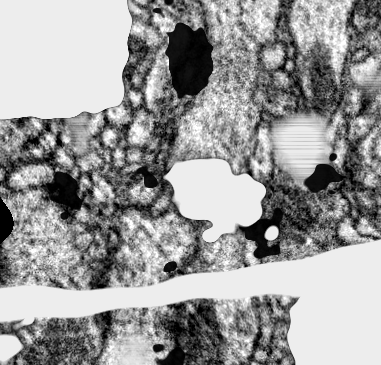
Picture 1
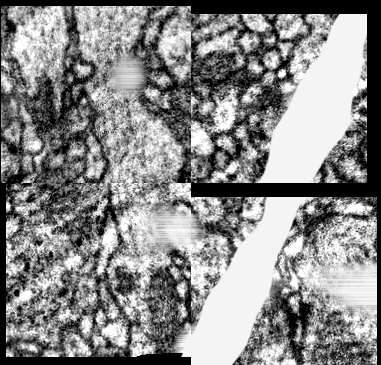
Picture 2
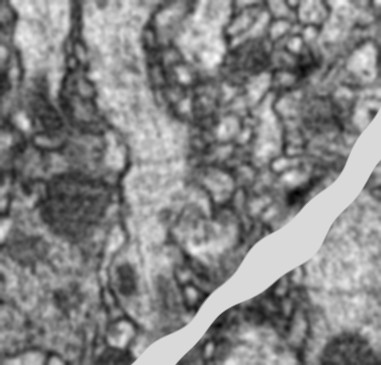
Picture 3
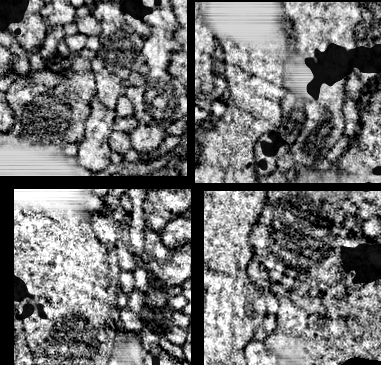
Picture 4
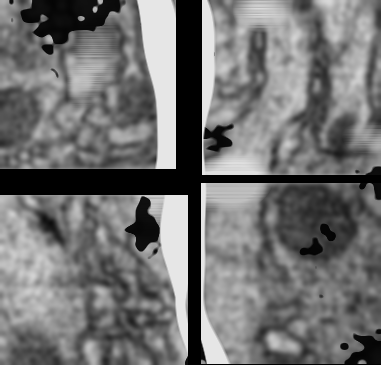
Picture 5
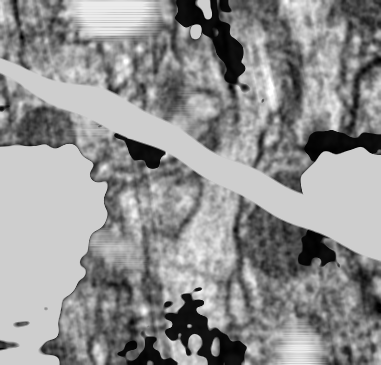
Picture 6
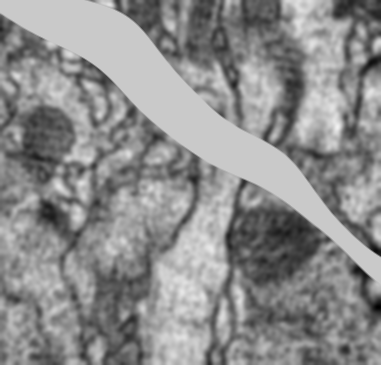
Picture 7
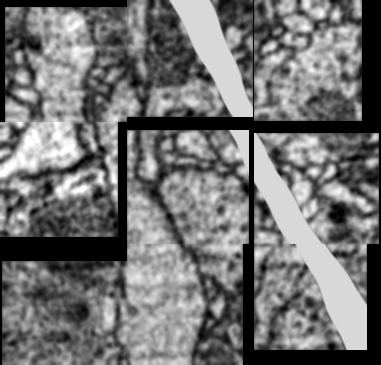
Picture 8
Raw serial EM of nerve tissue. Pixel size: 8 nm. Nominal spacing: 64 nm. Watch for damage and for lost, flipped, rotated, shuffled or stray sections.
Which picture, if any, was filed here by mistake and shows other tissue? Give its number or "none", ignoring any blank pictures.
none

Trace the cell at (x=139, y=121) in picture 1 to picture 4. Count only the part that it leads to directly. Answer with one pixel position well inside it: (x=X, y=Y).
(x=145, y=140)

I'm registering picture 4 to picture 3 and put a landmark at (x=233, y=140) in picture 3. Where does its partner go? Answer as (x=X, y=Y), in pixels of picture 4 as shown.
(x=128, y=148)

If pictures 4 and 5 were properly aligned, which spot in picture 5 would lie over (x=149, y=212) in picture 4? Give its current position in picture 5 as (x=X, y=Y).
(x=112, y=222)

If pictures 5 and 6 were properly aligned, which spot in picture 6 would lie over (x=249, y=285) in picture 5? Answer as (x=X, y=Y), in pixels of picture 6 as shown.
(x=217, y=303)

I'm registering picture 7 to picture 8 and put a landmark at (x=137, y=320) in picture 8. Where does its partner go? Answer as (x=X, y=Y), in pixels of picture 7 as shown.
(x=195, y=337)

